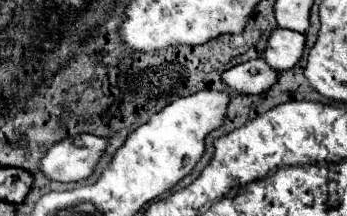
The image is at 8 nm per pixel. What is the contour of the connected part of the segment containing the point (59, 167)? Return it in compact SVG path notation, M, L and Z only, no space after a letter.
M78 135L76 139L60 141L42 157L40 169L52 181L74 183L88 179L94 173L106 145L108 139L96 135Z

